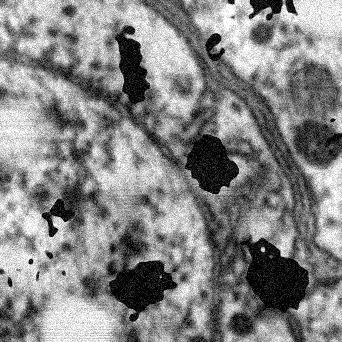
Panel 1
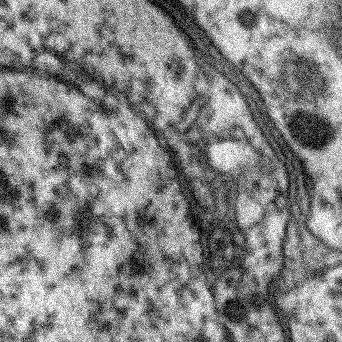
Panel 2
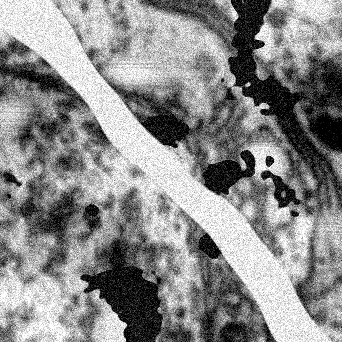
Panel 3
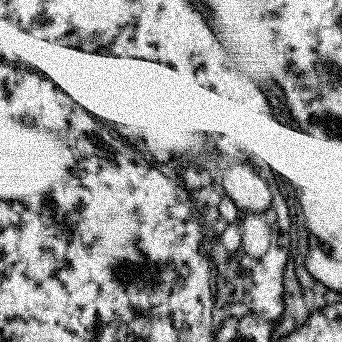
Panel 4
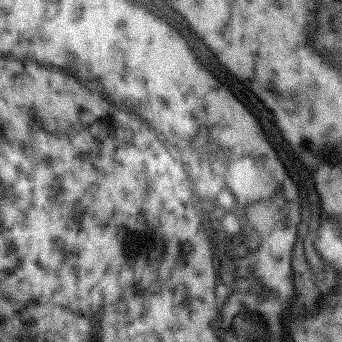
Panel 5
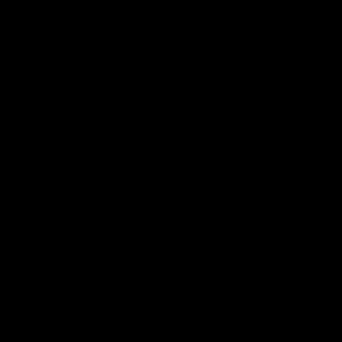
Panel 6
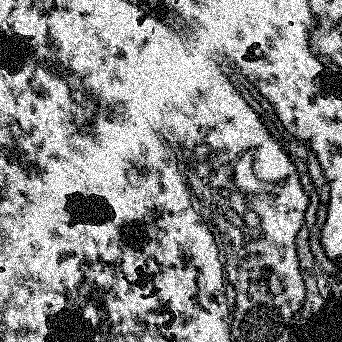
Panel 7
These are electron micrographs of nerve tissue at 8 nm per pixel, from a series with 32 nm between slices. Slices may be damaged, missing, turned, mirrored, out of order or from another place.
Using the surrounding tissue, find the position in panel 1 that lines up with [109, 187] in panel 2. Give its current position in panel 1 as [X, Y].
[95, 167]

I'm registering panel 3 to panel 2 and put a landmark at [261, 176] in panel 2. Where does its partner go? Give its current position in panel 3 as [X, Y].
[290, 178]

